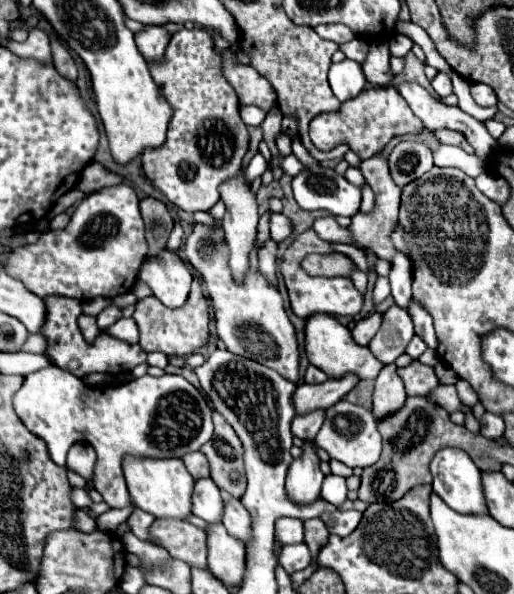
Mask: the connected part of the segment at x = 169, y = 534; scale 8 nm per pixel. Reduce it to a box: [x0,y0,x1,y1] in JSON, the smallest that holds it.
[149,518,207,568]

